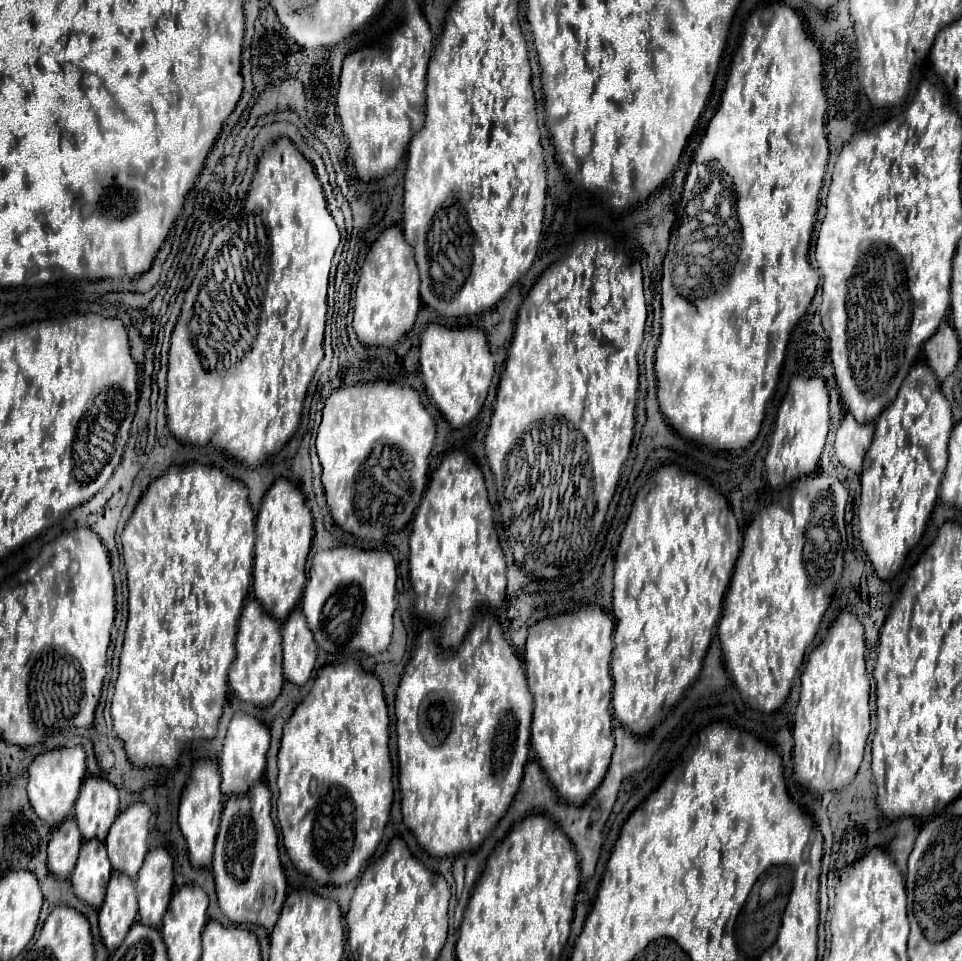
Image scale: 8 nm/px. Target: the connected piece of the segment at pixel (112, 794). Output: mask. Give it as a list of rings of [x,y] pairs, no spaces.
[[[87,776],[75,802],[75,820],[83,840],[105,842],[105,836],[119,814],[119,792],[103,778]]]

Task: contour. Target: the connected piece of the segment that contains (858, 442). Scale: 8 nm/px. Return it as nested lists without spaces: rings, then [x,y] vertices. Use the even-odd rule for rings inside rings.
[[[845,414],[841,426],[835,434],[837,460],[845,468],[859,474],[865,452],[871,446],[871,438],[873,438],[873,424],[859,424],[851,414]]]

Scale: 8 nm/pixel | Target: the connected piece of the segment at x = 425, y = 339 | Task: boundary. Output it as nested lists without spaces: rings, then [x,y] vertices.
[[[429,324],[421,336],[419,364],[427,394],[445,414],[453,428],[469,424],[481,410],[491,380],[495,360],[489,352],[485,334],[477,328],[445,328],[439,324]]]

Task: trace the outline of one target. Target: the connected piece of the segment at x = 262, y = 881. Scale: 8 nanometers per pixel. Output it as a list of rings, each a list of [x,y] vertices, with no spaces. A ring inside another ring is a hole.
[[[263,780],[251,788],[251,794],[227,800],[211,870],[219,908],[233,924],[255,924],[273,930],[285,900],[287,880],[279,862],[277,834],[271,820],[271,792]]]

